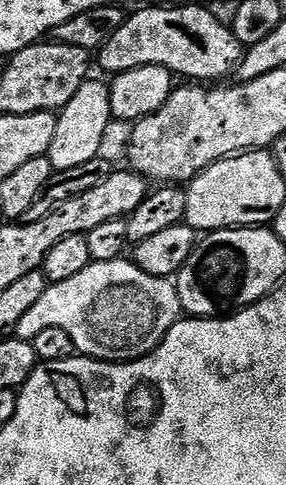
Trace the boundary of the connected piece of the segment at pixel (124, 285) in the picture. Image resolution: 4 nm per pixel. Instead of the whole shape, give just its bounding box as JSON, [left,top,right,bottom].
[16,258,181,362]

